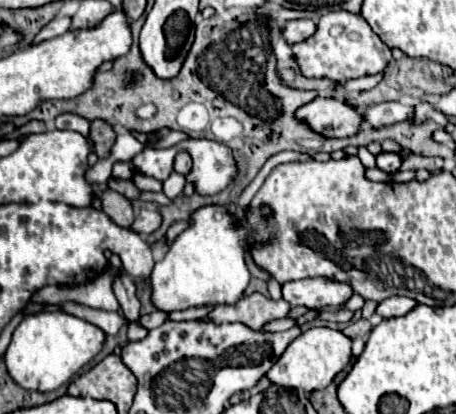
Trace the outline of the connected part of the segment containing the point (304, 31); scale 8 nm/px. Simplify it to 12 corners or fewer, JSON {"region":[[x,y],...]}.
{"region":[[293,19],[281,29],[287,43],[299,43],[315,33],[315,21]]}

